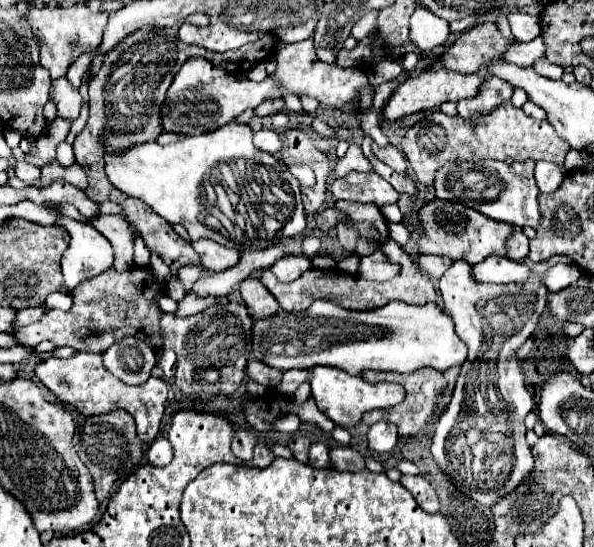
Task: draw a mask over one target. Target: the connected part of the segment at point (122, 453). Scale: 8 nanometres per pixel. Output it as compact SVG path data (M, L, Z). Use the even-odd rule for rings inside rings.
M123 409L81 419L73 435L73 445L93 477L95 497L99 501L109 499L113 491L135 471L139 459L143 457L143 441L135 433L135 421Z

